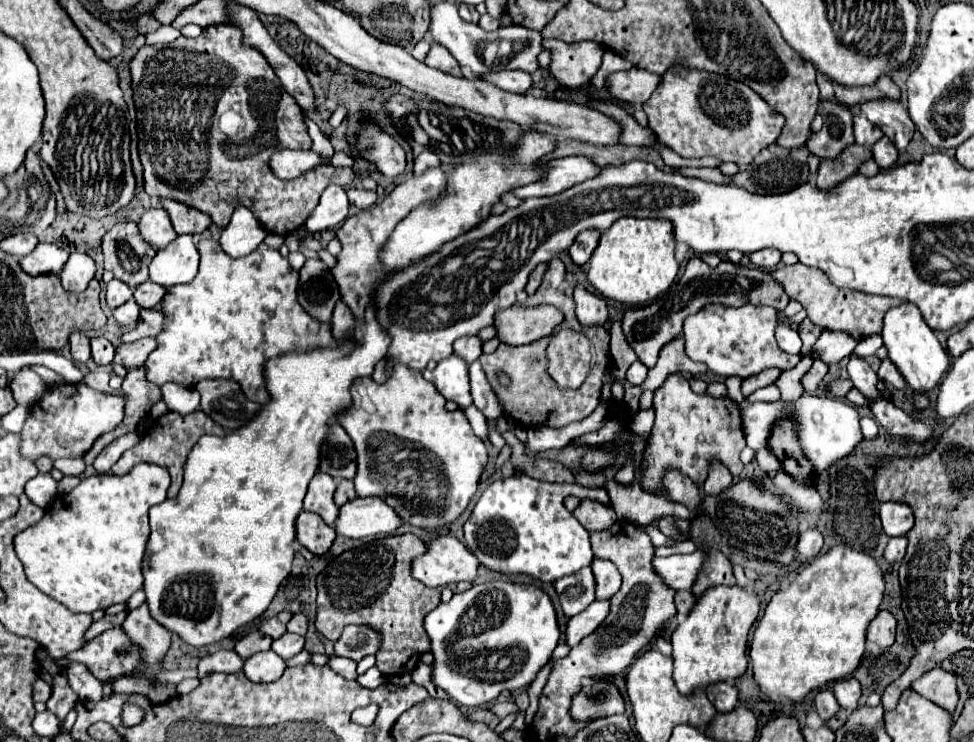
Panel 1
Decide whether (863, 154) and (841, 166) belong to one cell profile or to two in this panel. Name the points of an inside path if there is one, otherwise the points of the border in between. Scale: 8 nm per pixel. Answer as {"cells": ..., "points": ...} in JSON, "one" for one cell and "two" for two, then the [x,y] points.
{"cells":"one","points":[[852,161]]}

